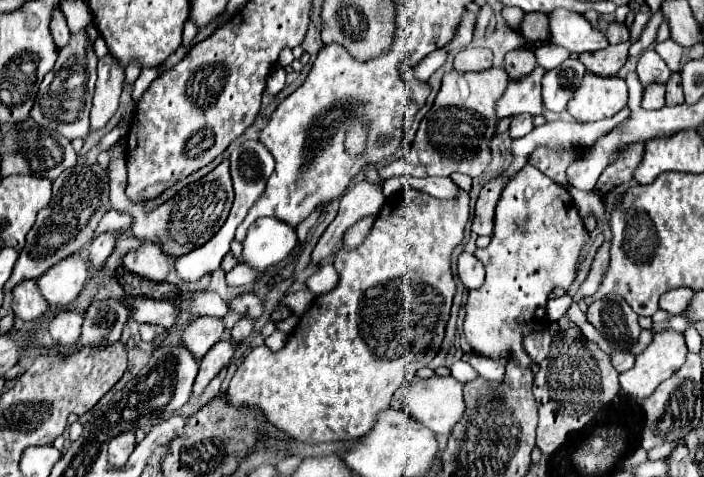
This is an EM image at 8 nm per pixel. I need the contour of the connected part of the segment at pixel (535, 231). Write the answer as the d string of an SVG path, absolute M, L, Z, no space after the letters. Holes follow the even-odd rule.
M525 165L521 171L517 171L515 177L507 181L499 197L491 243L483 249L475 249L475 257L485 267L485 283L479 289L469 291L467 303L465 303L463 327L465 327L465 337L473 347L473 351L483 353L487 357L499 357L499 359L509 359L511 355L521 367L527 367L529 357L523 353L523 337L525 333L537 331L543 325L547 325L547 311L545 311L547 297L555 287L563 287L565 291L569 291L577 275L579 251L587 239L589 239L589 233L567 189L563 189L559 183L543 175L533 165ZM519 217L525 217L525 231L519 231L515 223Z

